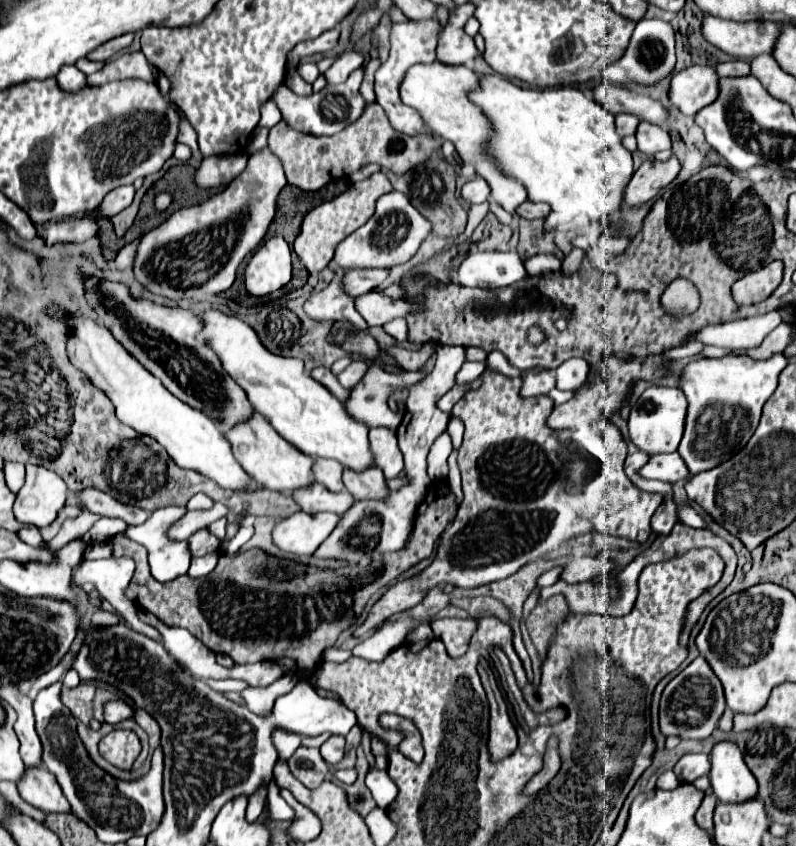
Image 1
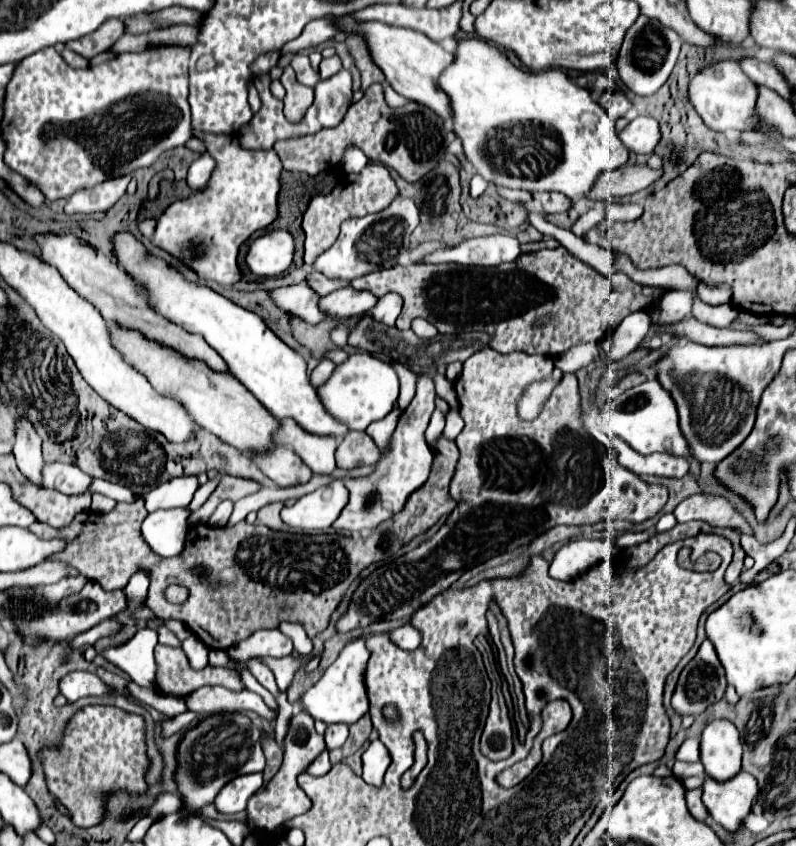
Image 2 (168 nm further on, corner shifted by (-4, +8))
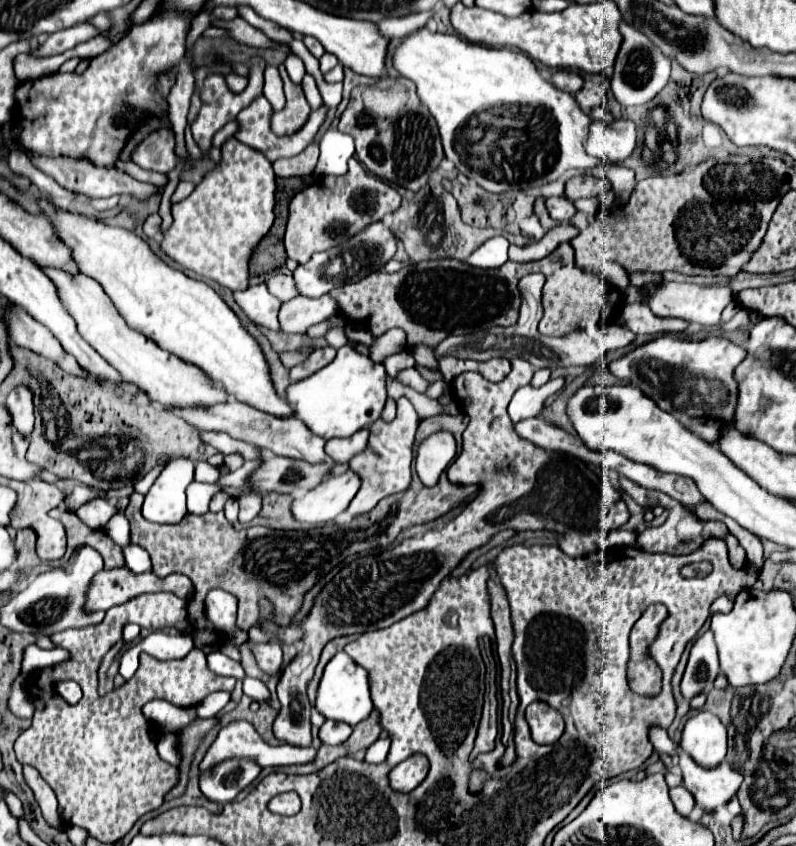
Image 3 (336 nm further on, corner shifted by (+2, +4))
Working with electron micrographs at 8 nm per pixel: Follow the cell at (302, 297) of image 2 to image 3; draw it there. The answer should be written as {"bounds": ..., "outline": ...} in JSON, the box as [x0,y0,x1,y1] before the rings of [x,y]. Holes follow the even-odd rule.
{"bounds":[233,285,281,331],"outline":[[[255,285],[245,291],[235,291],[233,299],[255,325],[279,331],[277,307],[281,307],[281,301],[277,301],[277,297],[273,297],[265,289],[265,285]]]}

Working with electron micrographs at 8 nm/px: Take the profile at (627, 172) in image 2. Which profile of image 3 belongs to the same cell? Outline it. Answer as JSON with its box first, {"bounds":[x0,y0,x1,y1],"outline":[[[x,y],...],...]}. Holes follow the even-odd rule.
{"bounds":[565,175,609,201],"outline":[[[581,175],[581,177],[573,177],[565,183],[565,197],[569,201],[577,201],[581,197],[597,197],[605,189],[609,189],[609,185],[603,179],[599,179],[595,175]]]}

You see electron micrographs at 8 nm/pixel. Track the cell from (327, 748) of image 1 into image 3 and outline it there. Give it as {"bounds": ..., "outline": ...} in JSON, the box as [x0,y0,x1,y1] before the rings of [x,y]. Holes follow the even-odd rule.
{"bounds":[319,719,351,745],"outline":[[[327,719],[319,729],[319,737],[327,745],[341,745],[349,735],[351,735],[351,727],[333,719]]]}

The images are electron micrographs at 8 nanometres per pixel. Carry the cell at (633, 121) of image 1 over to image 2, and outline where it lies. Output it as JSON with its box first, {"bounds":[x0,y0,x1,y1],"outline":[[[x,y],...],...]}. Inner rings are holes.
{"bounds":[599,91,631,119],"outline":[[[619,91],[619,93],[603,93],[599,103],[605,107],[605,111],[609,113],[611,119],[625,117],[625,113],[631,109],[631,101],[625,97],[623,91]]]}

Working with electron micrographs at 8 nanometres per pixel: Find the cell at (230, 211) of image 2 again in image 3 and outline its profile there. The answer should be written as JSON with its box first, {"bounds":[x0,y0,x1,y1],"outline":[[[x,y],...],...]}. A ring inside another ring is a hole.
{"bounds":[161,137,275,291],"outline":[[[231,137],[223,145],[221,153],[221,163],[205,175],[205,179],[195,187],[195,191],[187,199],[171,207],[173,225],[163,233],[161,249],[183,269],[191,269],[201,277],[213,279],[231,291],[243,291],[249,287],[249,259],[257,249],[259,241],[269,233],[275,219],[275,173],[271,163],[261,153],[239,143],[235,137]]]}

